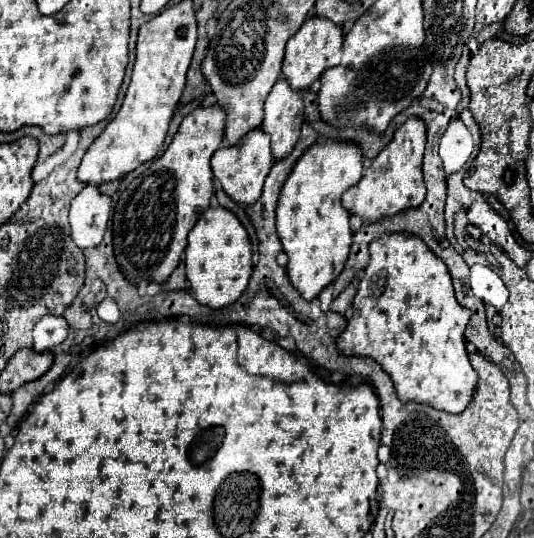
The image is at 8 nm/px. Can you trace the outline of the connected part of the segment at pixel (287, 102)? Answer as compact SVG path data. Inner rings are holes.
M278 79L272 87L266 107L266 115L262 121L262 129L272 139L272 155L274 159L282 159L288 155L300 137L300 125L304 121L304 101L300 91L294 91L286 79Z

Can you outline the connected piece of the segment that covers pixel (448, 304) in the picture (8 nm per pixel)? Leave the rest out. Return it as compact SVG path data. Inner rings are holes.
M384 233L368 247L370 259L358 283L352 303L352 317L340 333L338 347L344 355L372 357L390 375L396 393L402 401L430 403L448 413L460 413L476 389L478 375L468 361L464 329L470 319L470 309L462 307L452 289L452 279L442 259L438 259L422 239L408 233Z

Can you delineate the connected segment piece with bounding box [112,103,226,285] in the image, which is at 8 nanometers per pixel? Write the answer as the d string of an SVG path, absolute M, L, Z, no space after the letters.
M198 105L188 113L170 147L140 177L136 177L116 203L114 255L120 271L134 285L140 281L164 283L180 263L186 237L196 217L210 205L214 193L210 157L222 145L226 111L222 105Z

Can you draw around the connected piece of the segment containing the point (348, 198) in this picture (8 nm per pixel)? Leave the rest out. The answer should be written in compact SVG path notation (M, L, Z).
M408 117L396 131L392 141L372 159L362 179L344 191L342 203L350 213L358 213L362 221L396 215L408 207L418 207L424 201L426 187L422 181L422 155L426 147L426 123L420 117Z

